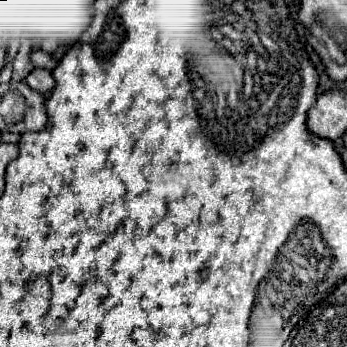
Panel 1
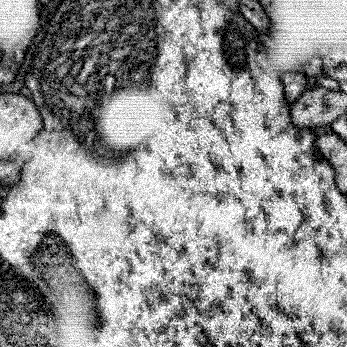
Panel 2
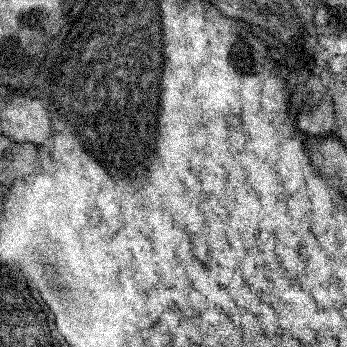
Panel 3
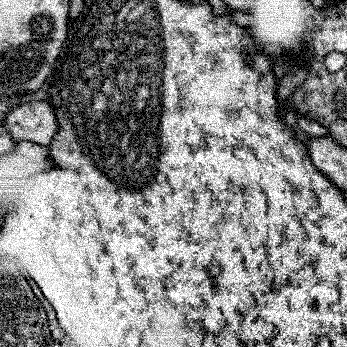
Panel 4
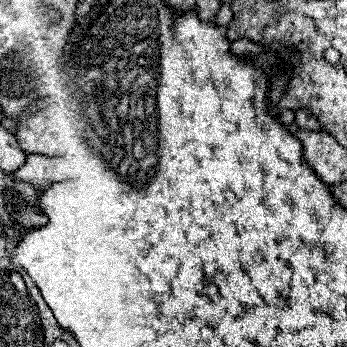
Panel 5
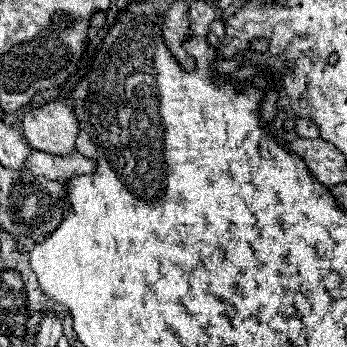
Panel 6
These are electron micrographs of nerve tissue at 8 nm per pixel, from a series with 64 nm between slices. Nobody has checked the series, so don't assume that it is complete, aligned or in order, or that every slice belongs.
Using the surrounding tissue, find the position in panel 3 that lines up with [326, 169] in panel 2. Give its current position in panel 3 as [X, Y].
[332, 176]

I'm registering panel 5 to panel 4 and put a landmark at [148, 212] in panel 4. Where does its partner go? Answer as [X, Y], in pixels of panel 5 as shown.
[147, 205]

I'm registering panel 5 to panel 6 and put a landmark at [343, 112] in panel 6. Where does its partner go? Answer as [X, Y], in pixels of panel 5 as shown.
[342, 104]

